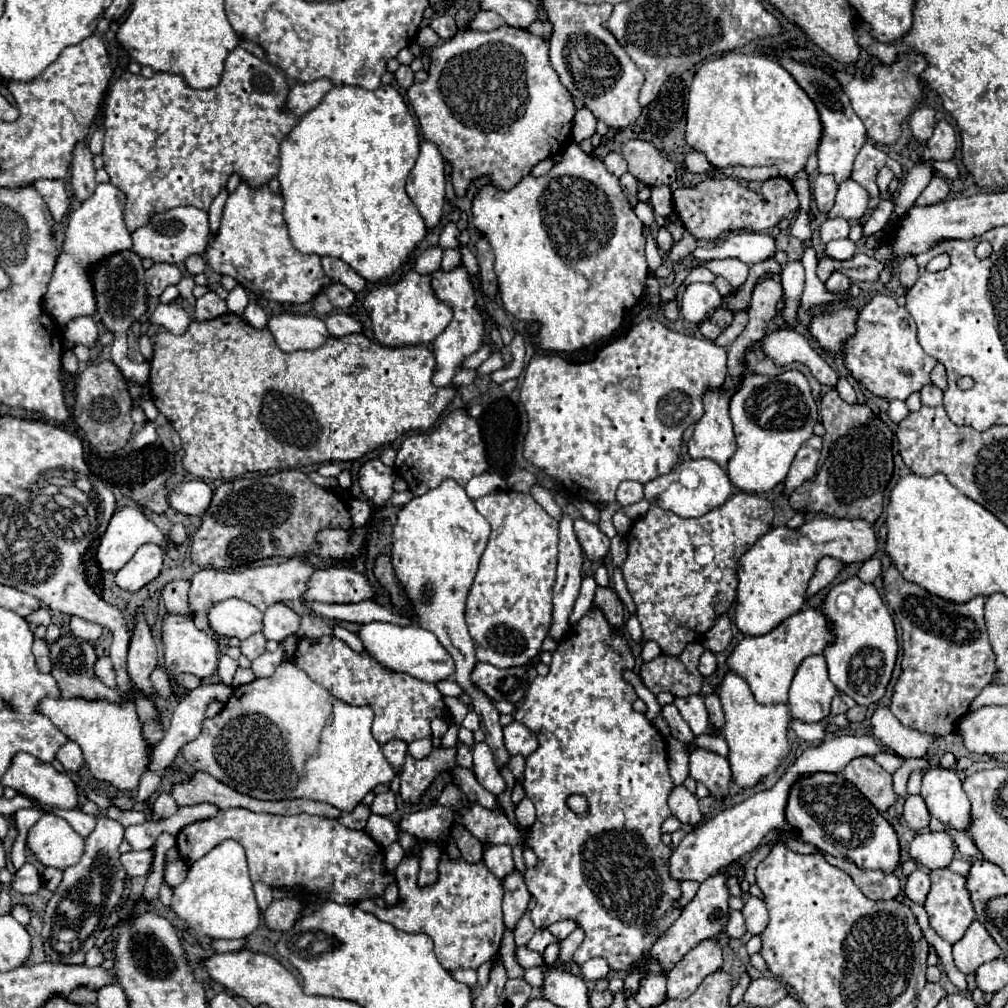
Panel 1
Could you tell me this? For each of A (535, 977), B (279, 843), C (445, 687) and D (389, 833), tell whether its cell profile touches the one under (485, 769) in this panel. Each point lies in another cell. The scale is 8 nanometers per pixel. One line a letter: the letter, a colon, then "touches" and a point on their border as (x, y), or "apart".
A: apart
B: apart
C: apart
D: apart

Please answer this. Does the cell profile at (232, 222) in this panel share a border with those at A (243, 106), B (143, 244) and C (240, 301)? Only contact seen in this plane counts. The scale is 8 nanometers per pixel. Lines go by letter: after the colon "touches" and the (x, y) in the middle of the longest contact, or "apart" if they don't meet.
A: touches (253, 185)
B: touches (208, 244)
C: touches (244, 287)

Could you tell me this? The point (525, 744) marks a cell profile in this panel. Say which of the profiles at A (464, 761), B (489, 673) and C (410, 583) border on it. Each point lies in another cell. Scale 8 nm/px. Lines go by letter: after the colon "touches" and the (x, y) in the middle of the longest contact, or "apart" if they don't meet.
A: apart
B: apart
C: touches (504, 743)

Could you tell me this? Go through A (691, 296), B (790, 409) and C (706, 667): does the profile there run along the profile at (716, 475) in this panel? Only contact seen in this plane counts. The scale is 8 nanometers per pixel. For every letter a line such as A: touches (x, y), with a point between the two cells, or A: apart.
A: apart
B: touches (728, 477)
C: apart

